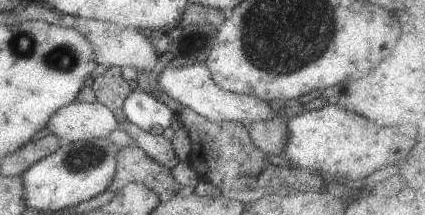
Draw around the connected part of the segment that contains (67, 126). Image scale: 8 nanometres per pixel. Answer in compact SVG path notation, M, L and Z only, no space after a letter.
M75 99L70 102L70 104L58 108L58 110L48 118L45 130L47 130L49 134L58 136L63 143L85 141L106 137L117 127L117 120L118 117L114 116L111 110L108 110L108 108L96 100L91 103L86 103L79 102Z

